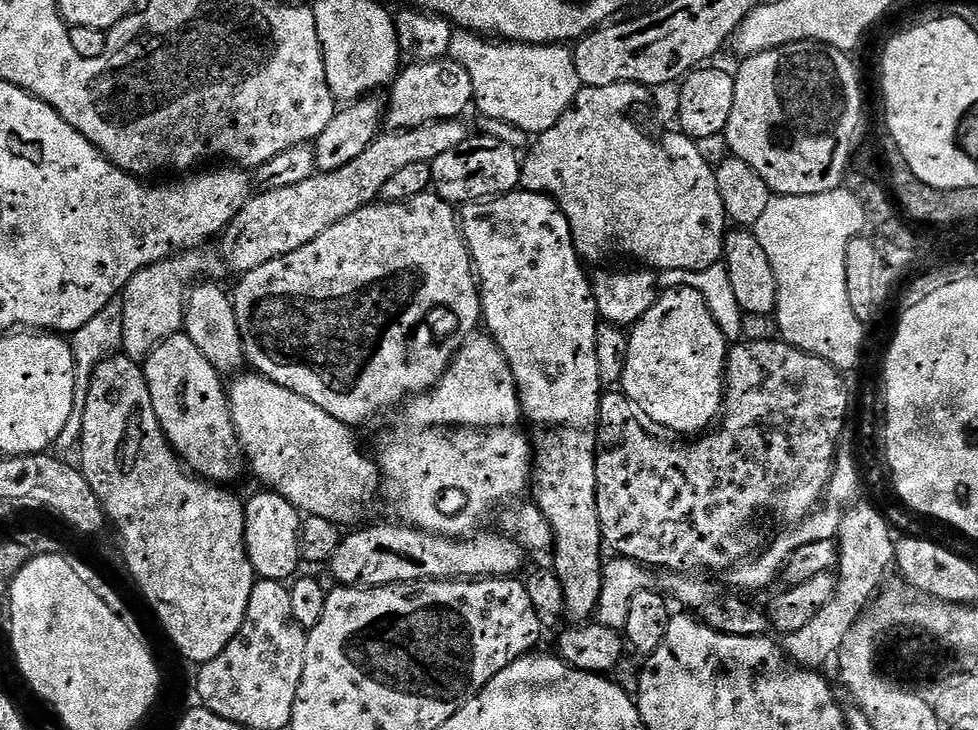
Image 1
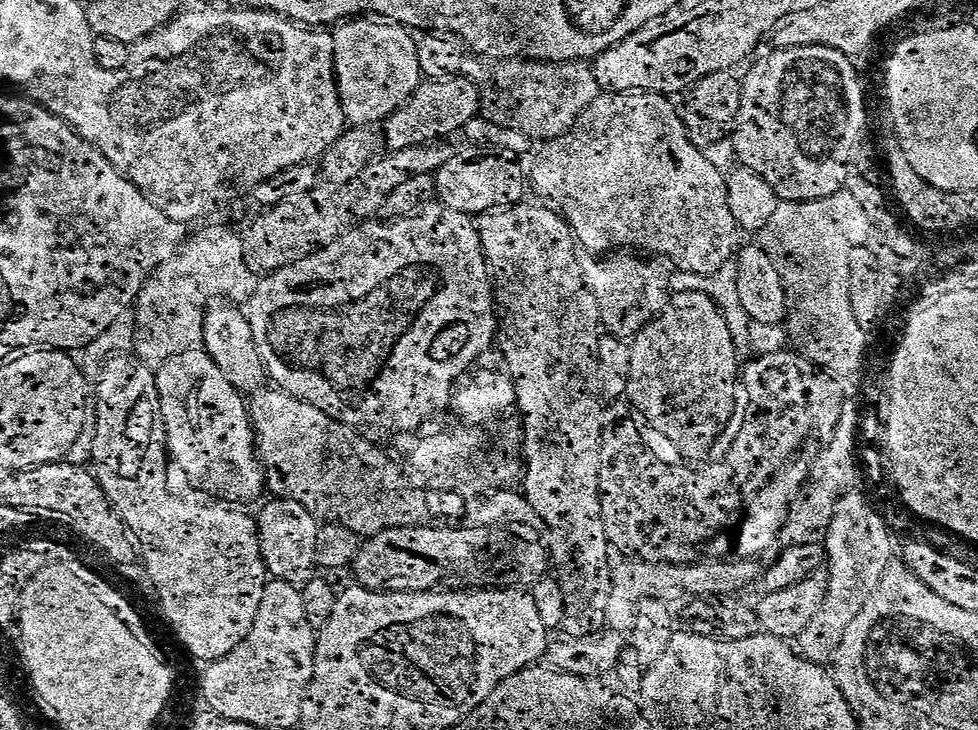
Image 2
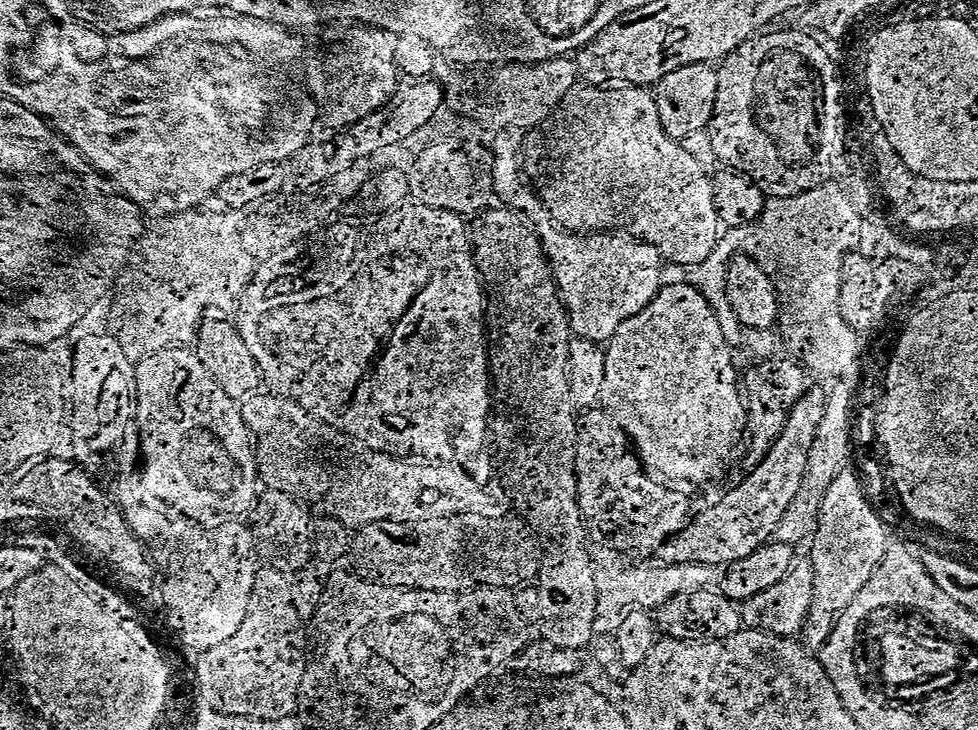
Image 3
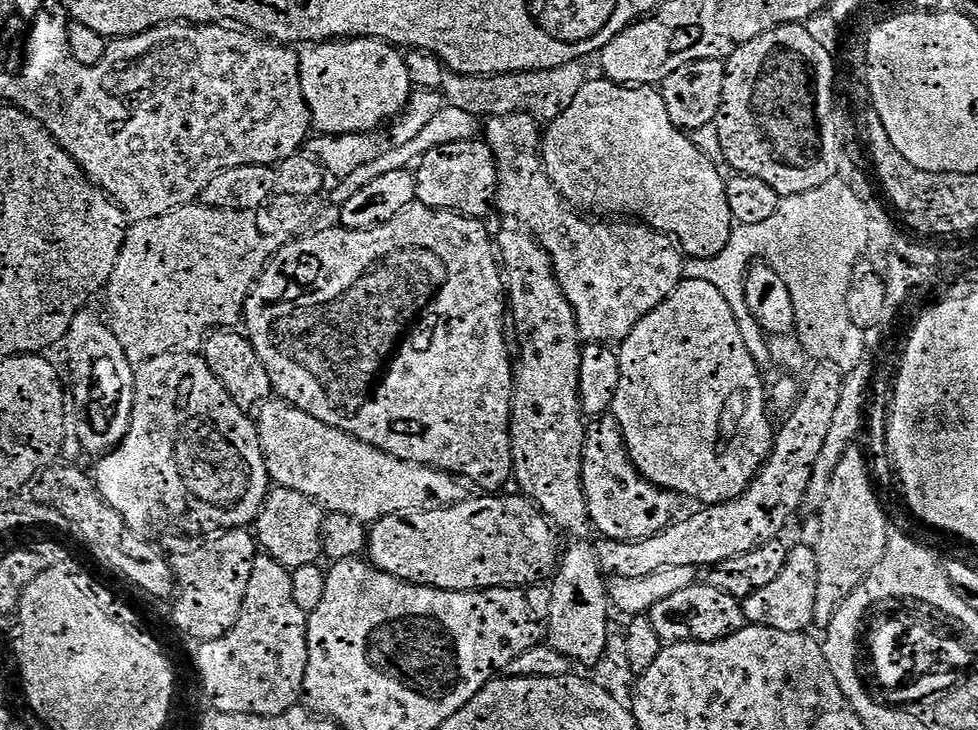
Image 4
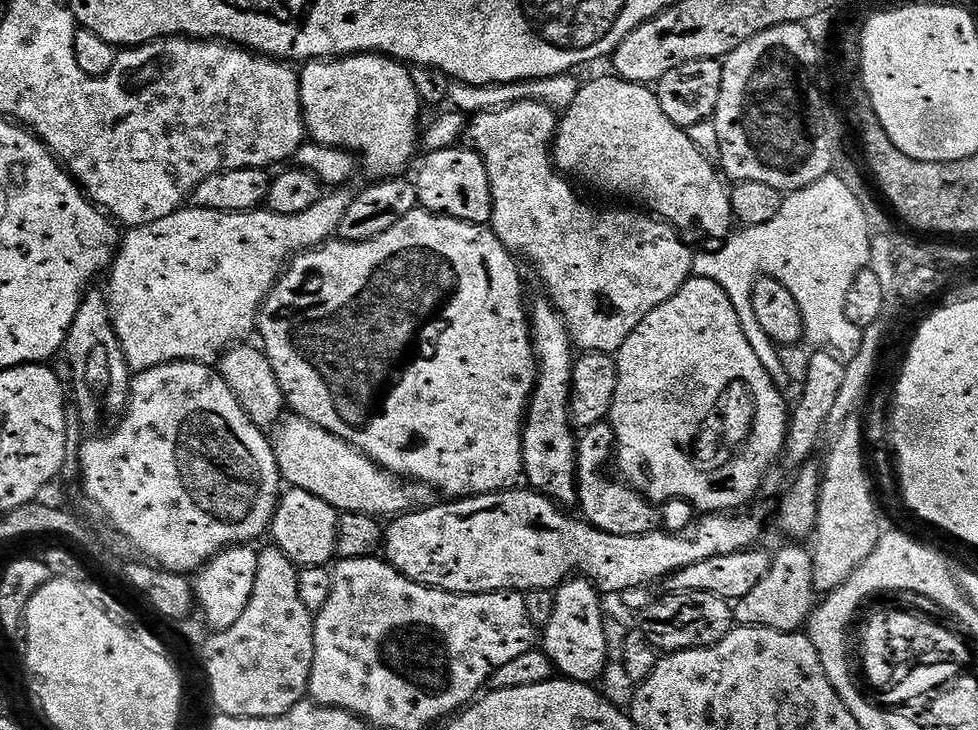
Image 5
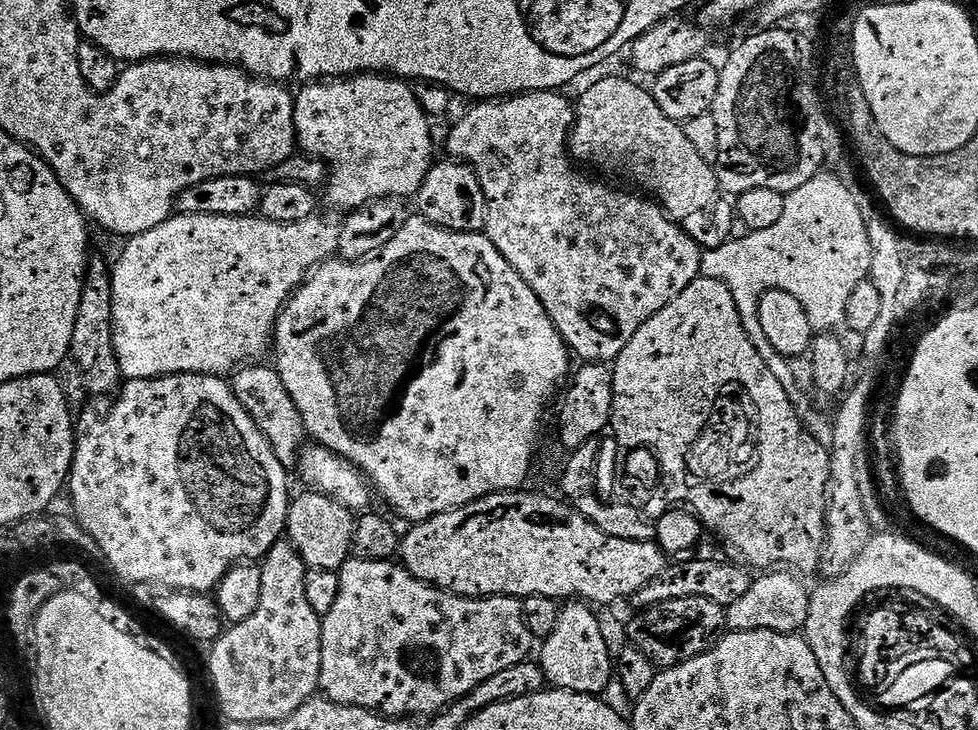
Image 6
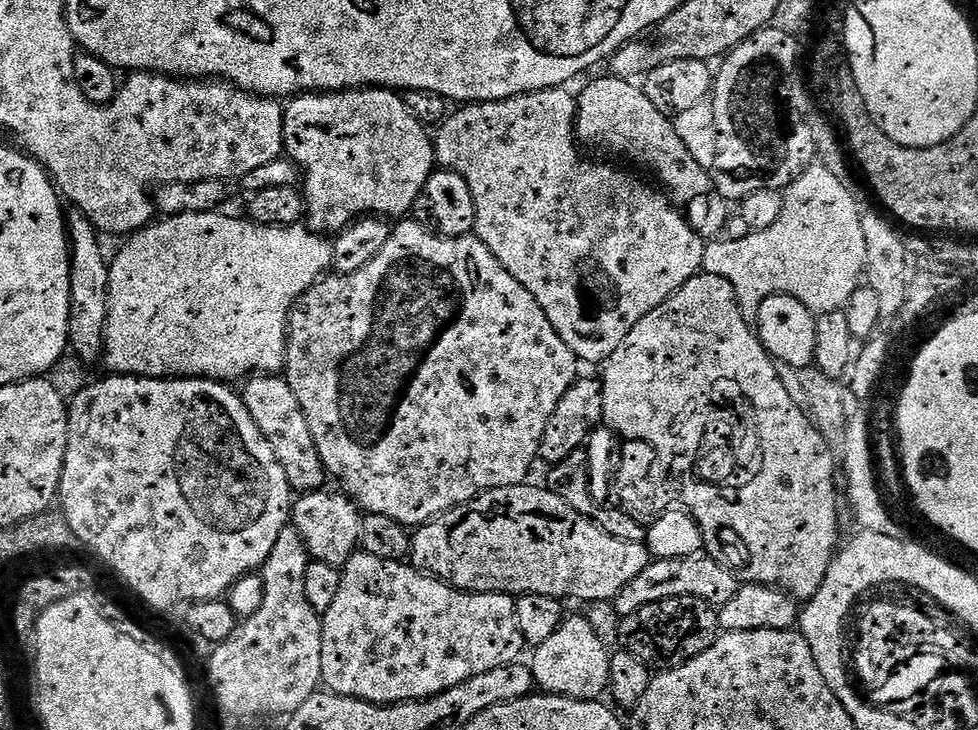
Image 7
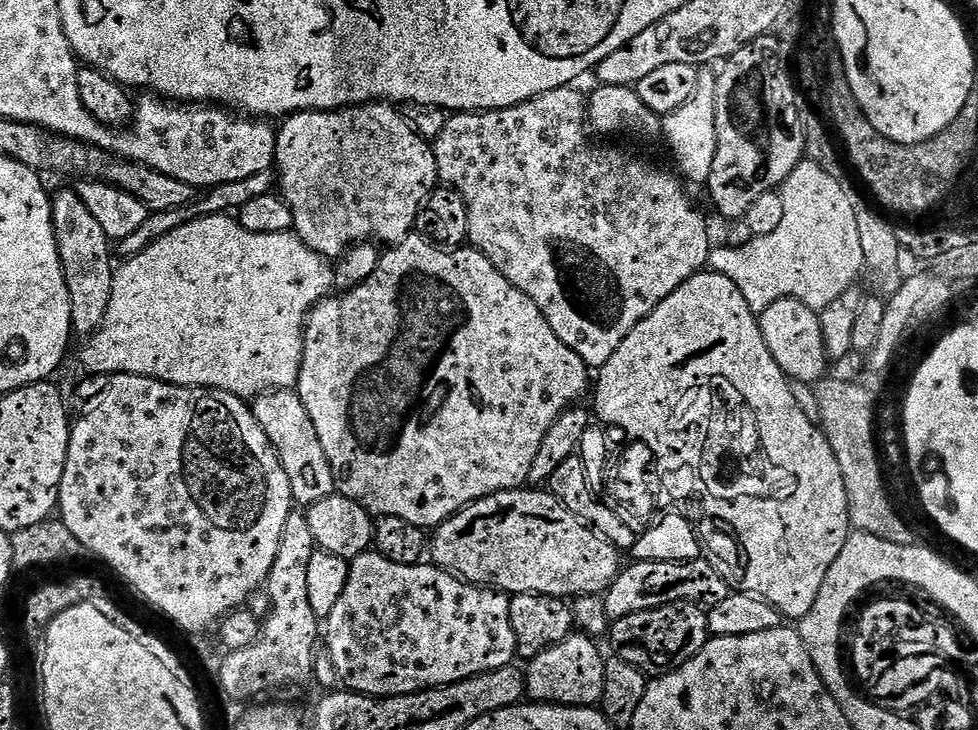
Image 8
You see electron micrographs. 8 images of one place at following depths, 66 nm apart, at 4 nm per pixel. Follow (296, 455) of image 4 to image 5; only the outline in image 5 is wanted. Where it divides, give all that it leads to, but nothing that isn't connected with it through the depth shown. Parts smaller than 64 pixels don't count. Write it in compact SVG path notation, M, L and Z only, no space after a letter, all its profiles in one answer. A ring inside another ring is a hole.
M298 415L281 419L275 432L274 451L281 477L291 487L309 491L314 498L328 503L340 514L360 513L377 518L394 518L429 501L427 498L430 494L425 487L412 485L385 472L344 440Z

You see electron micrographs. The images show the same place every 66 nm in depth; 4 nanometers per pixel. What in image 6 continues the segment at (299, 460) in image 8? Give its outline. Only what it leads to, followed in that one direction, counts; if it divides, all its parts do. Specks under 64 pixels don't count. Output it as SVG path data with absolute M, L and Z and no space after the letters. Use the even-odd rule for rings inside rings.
M264 362L249 363L247 366L237 367L231 373L232 393L236 395L240 405L251 414L257 430L268 439L268 445L274 450L278 462L285 466L295 465L306 444L304 423L286 386L282 386L282 378L275 367L268 365L267 368L260 363Z

